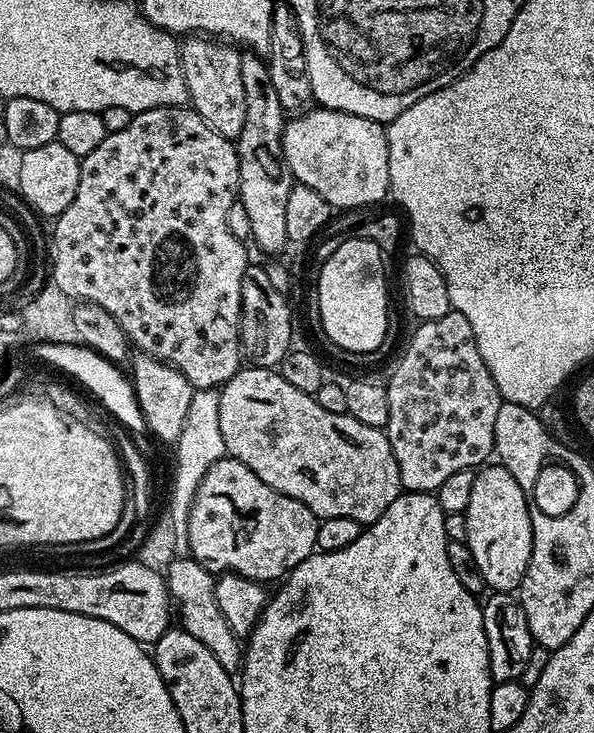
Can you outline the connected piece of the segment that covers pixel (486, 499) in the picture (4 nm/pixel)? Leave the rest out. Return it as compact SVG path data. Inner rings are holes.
M492 463L476 472L474 490L470 490L470 502L464 511L466 543L474 554L474 562L478 562L478 570L482 570L485 585L492 592L515 593L526 574L532 553L530 510L526 494L522 486L518 486L514 474L510 474L503 464Z

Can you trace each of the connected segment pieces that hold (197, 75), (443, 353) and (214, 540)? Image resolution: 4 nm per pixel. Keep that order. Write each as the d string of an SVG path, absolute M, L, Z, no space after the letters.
M216 38L185 40L188 41L179 45L180 65L192 111L203 118L210 130L229 138L239 136L246 122L246 98L239 65L241 53L231 43Z
M453 310L442 314L442 318L422 320L415 326L417 328L413 330L412 337L409 338L408 345L405 346L404 353L401 354L400 361L397 362L396 369L392 372L392 377L386 380L388 401L390 402L390 414L388 415L386 431L390 442L390 450L398 462L401 489L405 492L435 493L436 489L442 486L442 482L446 482L446 478L450 478L450 474L458 474L458 470L466 470L467 468L479 469L489 459L487 456L491 457L493 455L494 418L498 418L502 397L490 370L486 366L486 362L482 362L482 354L478 354L478 342L474 342L474 330L470 330L470 322L466 322L462 313Z
M225 458L202 478L188 515L188 552L213 574L279 581L317 551L320 520L302 502L266 486L250 466Z

